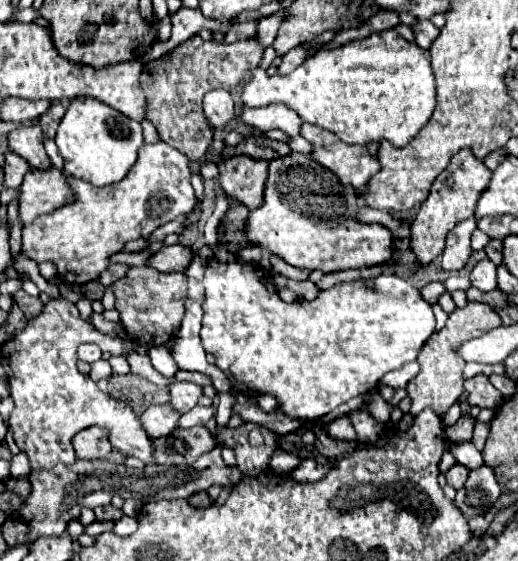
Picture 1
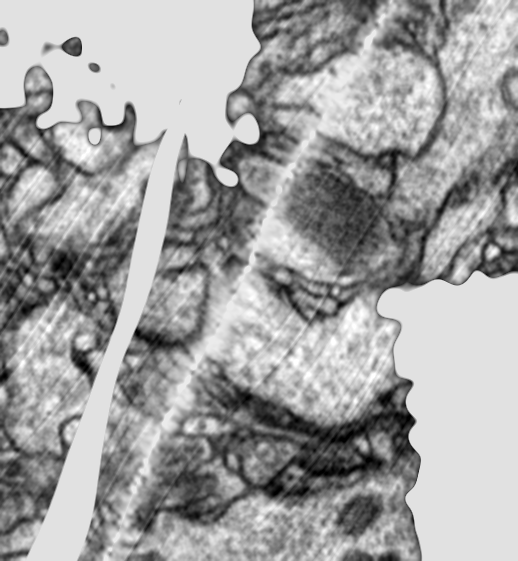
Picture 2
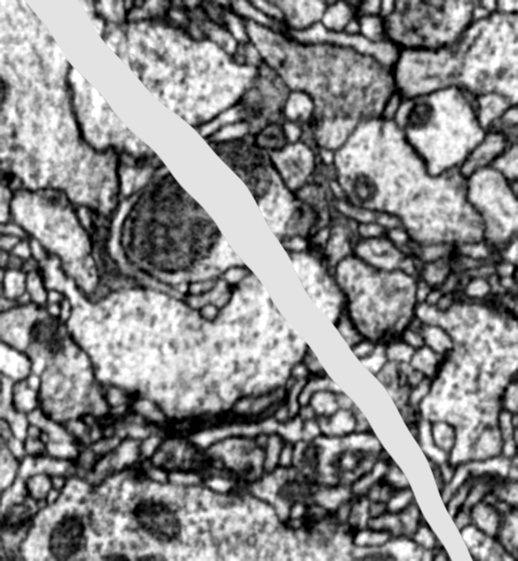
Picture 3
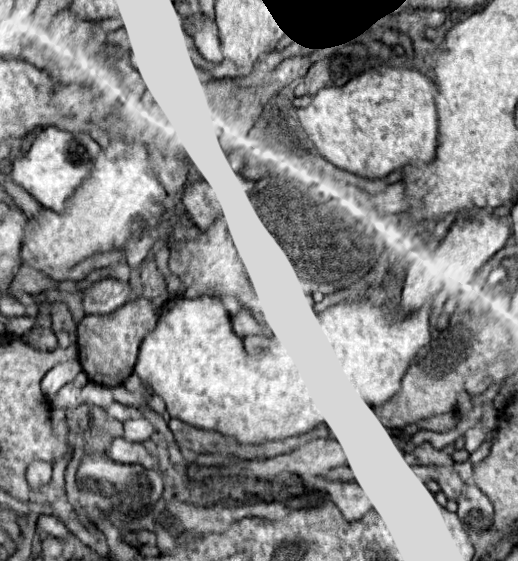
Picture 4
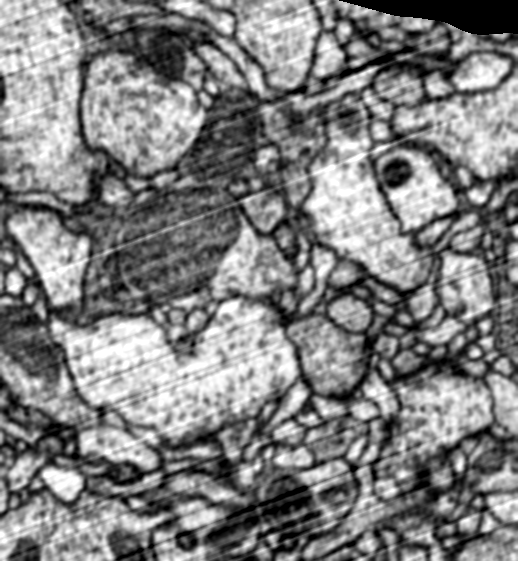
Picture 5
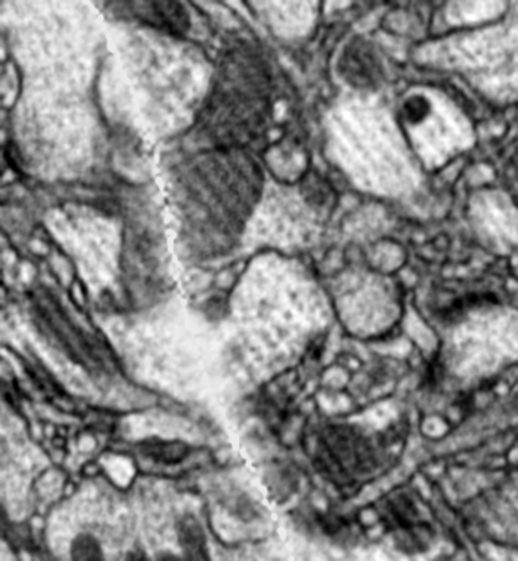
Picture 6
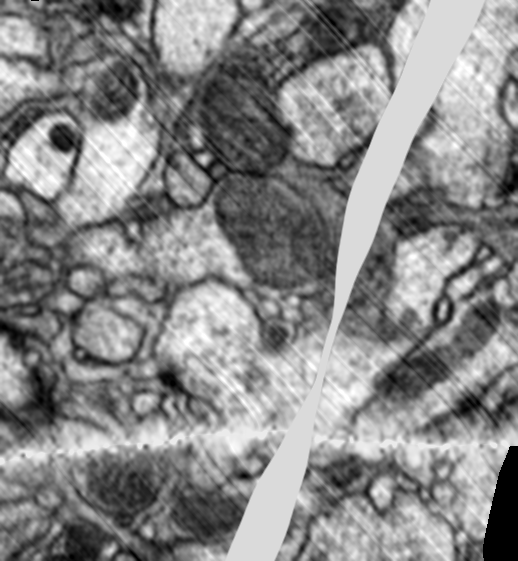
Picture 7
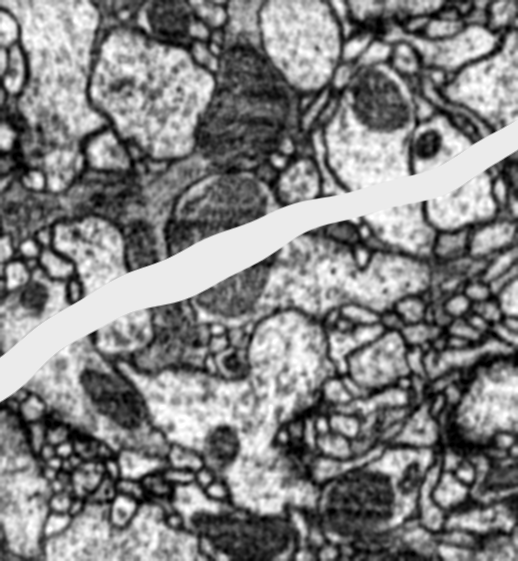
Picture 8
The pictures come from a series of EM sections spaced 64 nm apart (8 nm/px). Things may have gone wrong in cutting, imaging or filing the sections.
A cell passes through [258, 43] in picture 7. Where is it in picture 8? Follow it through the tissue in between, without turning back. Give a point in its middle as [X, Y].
[212, 15]

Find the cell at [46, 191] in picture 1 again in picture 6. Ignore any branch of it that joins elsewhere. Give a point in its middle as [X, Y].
[500, 227]

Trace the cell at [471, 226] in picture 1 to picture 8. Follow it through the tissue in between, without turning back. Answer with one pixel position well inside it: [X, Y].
[235, 423]

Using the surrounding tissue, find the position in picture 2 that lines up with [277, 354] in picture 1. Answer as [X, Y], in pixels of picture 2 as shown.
[297, 369]

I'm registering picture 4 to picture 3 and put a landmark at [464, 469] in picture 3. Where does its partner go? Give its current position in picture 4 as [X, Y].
[15, 511]

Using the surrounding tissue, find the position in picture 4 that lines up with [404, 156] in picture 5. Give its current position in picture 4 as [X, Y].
[67, 133]

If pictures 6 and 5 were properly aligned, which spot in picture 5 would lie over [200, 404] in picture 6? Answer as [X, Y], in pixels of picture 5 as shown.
[148, 429]

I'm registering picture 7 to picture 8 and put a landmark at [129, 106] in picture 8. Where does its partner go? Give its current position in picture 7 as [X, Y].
[360, 115]

